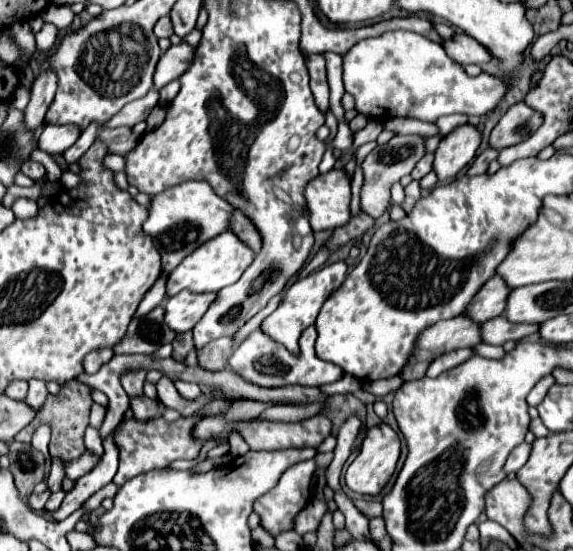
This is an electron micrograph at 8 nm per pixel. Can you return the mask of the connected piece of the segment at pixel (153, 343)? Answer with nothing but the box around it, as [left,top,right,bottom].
[113,307,175,355]

